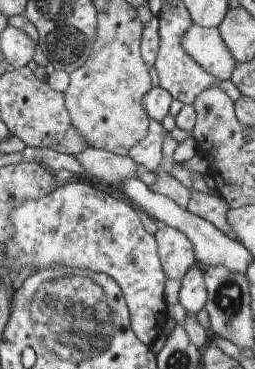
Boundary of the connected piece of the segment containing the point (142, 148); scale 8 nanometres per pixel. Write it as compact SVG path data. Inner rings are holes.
M150 119L150 133L142 142L136 143L135 147L130 151L129 156L131 159L137 165L146 167L148 171L156 171L160 165L160 161L162 161L166 132L162 123Z

